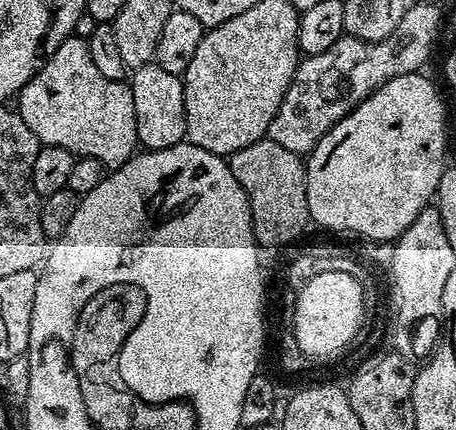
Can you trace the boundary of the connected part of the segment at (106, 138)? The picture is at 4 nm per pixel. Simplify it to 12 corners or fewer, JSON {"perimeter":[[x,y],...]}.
{"perimeter":[[67,36],[16,97],[43,145],[107,169],[139,147],[129,83]]}

